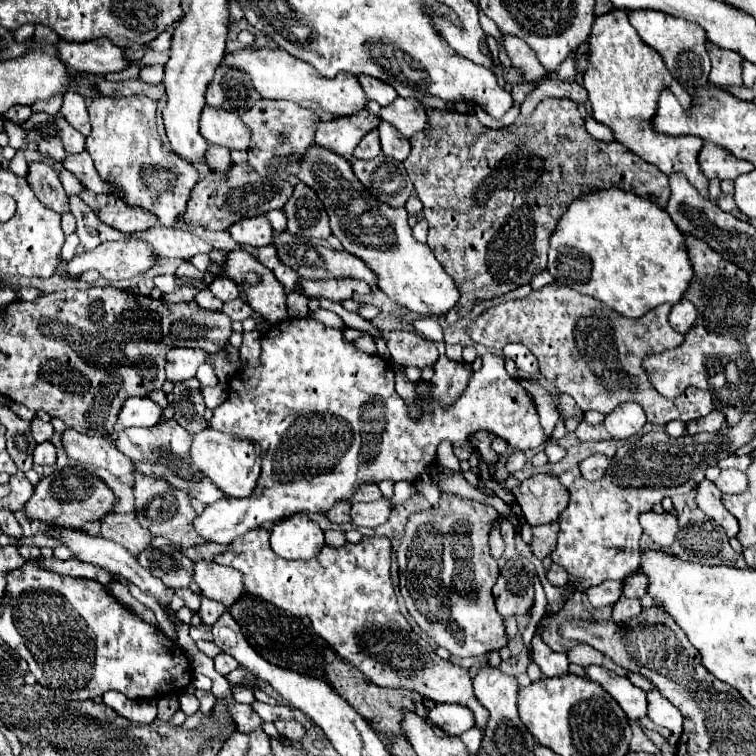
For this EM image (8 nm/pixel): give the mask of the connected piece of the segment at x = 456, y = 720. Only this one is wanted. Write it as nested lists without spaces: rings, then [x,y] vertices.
[[[436,704],[430,710],[430,722],[440,726],[450,736],[460,736],[474,726],[472,710],[458,704]]]

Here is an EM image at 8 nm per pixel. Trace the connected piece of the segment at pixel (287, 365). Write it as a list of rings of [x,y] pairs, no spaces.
[[[286,318],[286,322],[278,322],[278,326],[272,326],[270,330],[266,330],[264,338],[262,338],[262,356],[260,356],[260,366],[258,368],[250,368],[250,366],[242,366],[238,370],[238,374],[230,380],[230,392],[228,392],[228,400],[218,406],[214,410],[214,416],[212,416],[212,422],[210,426],[214,430],[220,430],[220,432],[228,432],[228,434],[236,434],[240,438],[248,438],[248,440],[256,440],[262,448],[262,476],[258,480],[258,486],[254,490],[254,494],[250,498],[228,498],[228,500],[218,500],[216,504],[212,506],[206,506],[204,512],[200,516],[194,518],[194,528],[196,532],[206,538],[208,542],[216,542],[216,544],[228,544],[232,540],[236,540],[238,536],[242,536],[244,532],[252,530],[252,528],[258,528],[262,526],[264,522],[270,522],[270,520],[278,520],[278,518],[284,518],[284,516],[292,516],[296,512],[326,512],[334,506],[334,502],[338,500],[350,500],[352,494],[362,486],[362,484],[378,484],[380,480],[384,478],[392,478],[394,482],[398,480],[416,480],[424,468],[432,466],[434,464],[434,456],[436,456],[436,448],[440,444],[440,440],[450,440],[450,442],[462,442],[466,438],[470,438],[474,432],[478,430],[490,430],[494,432],[496,436],[504,438],[514,450],[532,450],[532,448],[538,448],[542,446],[544,442],[548,442],[550,438],[544,434],[542,426],[540,426],[540,418],[538,418],[538,412],[528,396],[528,392],[506,372],[504,368],[504,358],[502,356],[496,356],[496,354],[484,354],[482,356],[482,370],[474,372],[470,382],[468,382],[468,388],[464,390],[464,394],[456,400],[456,404],[450,408],[450,410],[442,410],[438,404],[434,404],[434,400],[430,398],[428,394],[430,390],[430,384],[428,382],[420,382],[416,386],[416,394],[420,398],[426,398],[432,406],[434,406],[434,414],[424,414],[420,420],[412,420],[408,416],[408,410],[406,410],[406,404],[402,402],[402,398],[396,394],[394,390],[394,372],[392,372],[392,364],[380,356],[368,356],[366,352],[358,350],[354,346],[354,342],[346,340],[344,334],[342,334],[342,328],[332,328],[332,326],[324,326],[322,322],[316,322],[314,318]]]

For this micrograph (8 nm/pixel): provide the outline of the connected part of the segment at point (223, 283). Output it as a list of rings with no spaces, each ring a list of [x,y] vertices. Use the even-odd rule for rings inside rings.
[[[216,278],[216,280],[212,280],[212,284],[210,284],[208,288],[210,288],[210,292],[212,292],[218,300],[222,300],[222,302],[228,302],[228,300],[238,298],[238,288],[236,288],[236,284],[234,284],[232,280],[228,280],[228,278]]]

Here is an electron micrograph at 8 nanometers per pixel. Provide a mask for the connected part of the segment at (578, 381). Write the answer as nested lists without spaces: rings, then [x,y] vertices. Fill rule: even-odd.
[[[548,284],[530,292],[526,298],[486,308],[468,326],[468,336],[472,342],[498,352],[508,342],[524,344],[538,358],[540,372],[546,380],[560,392],[570,394],[584,412],[598,410],[602,414],[610,414],[622,402],[634,400],[644,408],[648,422],[664,426],[670,420],[688,422],[702,418],[714,410],[711,393],[694,386],[687,387],[674,400],[660,396],[650,384],[648,374],[642,370],[642,358],[646,354],[672,350],[684,340],[684,336],[674,332],[668,324],[670,308],[670,304],[662,304],[658,310],[650,310],[650,314],[632,320],[614,314],[614,310],[602,306],[596,298],[578,294],[570,286]],[[614,340],[620,368],[614,368]]]

